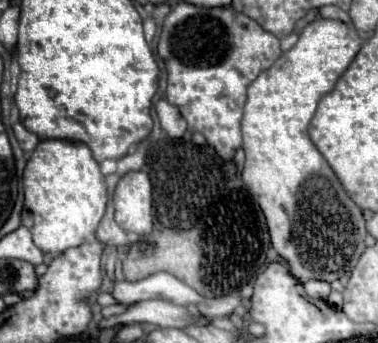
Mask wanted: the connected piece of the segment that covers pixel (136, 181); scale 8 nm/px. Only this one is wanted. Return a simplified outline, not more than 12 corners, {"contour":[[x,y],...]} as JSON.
{"contour":[[131,171],[113,193],[115,221],[137,235],[153,231],[149,175]]}

